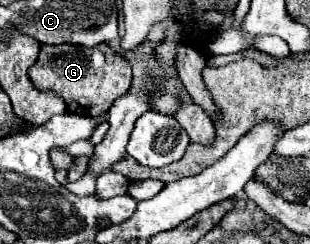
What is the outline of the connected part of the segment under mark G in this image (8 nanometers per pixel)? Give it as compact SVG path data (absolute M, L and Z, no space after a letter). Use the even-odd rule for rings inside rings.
M100 43L90 49L80 45L42 45L40 57L32 65L28 75L34 87L60 93L68 103L68 111L86 117L104 115L112 107L114 99L124 95L132 83L130 65L106 43Z

